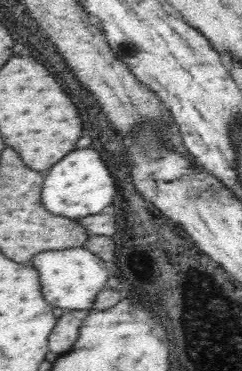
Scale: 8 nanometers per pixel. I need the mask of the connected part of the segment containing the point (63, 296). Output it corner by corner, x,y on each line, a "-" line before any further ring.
65,249
65,251
47,251
39,253
39,257
33,257
33,265
41,275
41,289
45,299
53,307
61,307
68,310
88,310
94,306
96,297
107,286
107,269
105,261
99,256
93,255
87,249

